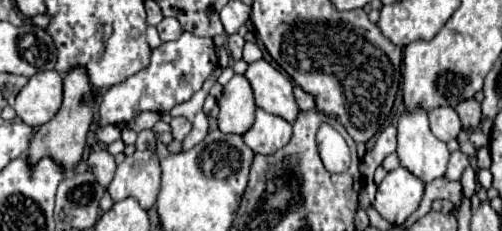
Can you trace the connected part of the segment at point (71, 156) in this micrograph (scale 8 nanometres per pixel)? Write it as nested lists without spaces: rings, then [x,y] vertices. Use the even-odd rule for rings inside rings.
[[[77,67],[73,69],[65,79],[63,79],[63,105],[61,109],[55,113],[55,117],[51,121],[47,121],[45,125],[41,125],[37,129],[37,133],[33,135],[29,149],[27,149],[27,163],[33,167],[37,165],[43,157],[51,157],[53,161],[57,161],[61,165],[63,171],[73,171],[81,157],[83,157],[83,149],[85,149],[85,137],[87,131],[93,123],[93,109],[91,105],[81,105],[81,99],[85,97],[85,93],[89,93],[89,79],[85,69]]]

